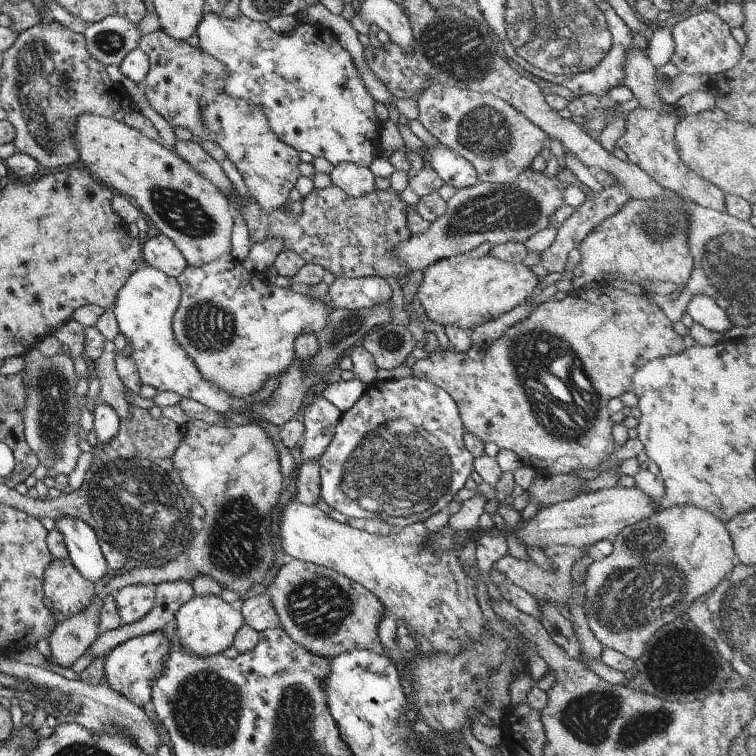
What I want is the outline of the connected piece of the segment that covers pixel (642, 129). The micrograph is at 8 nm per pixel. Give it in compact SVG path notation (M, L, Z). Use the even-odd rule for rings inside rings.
M636 106L624 114L625 130L617 137L615 146L625 153L626 160L638 166L647 176L650 176L660 187L675 193L682 199L689 200L699 206L712 211L723 212L725 210L725 194L714 184L703 180L694 172L691 172L677 154L674 128L678 121L675 109L671 114L667 112L655 112L653 108L639 108Z

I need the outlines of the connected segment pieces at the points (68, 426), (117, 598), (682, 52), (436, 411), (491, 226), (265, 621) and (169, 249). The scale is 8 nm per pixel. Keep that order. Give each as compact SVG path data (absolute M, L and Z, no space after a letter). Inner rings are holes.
M31 348L27 350L25 354L21 355L23 359L23 369L19 372L21 374L21 382L25 384L25 408L21 412L21 420L23 420L23 440L25 444L29 446L33 456L37 457L39 465L43 465L46 470L53 468L53 474L55 476L63 474L69 476L74 472L75 462L81 454L81 450L78 447L78 441L84 437L79 424L79 412L78 402L75 399L76 391L75 386L79 381L79 376L75 374L73 370L73 364L71 358L67 352L59 350L51 356L43 356L37 348Z
M136 584L121 587L112 595L117 614L122 624L129 624L143 618L153 606L154 587Z
M698 11L694 14L684 16L676 22L671 29L674 49L671 54L670 63L680 73L689 76L713 76L729 70L737 64L740 57L741 47L731 37L729 27L714 12Z
M415 377L399 378L398 380L375 380L366 387L361 398L357 400L347 412L341 413L333 431L333 438L329 441L325 452L319 456L319 496L321 500L350 519L379 519L386 522L393 531L402 529L405 525L423 522L431 514L442 511L447 507L451 498L463 488L465 480L472 471L474 456L469 454L463 442L463 426L458 415L456 404L451 397L439 386Z
M525 168L517 180L513 180L513 184L479 182L456 190L446 201L443 216L434 220L429 230L423 234L411 233L405 242L393 248L391 254L411 271L421 270L439 259L468 252L481 242L488 242L491 246L504 242L525 242L529 236L549 226L551 214L565 204L567 185L555 176L549 178L543 172Z
M255 595L247 598L241 604L240 610L244 623L258 633L280 626L279 617L273 610L267 595Z
M157 232L149 233L142 240L141 254L144 263L164 272L168 277L176 277L186 267L185 259L175 244Z

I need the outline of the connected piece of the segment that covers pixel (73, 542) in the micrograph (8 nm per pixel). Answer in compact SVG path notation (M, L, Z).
M63 516L54 522L55 529L63 536L68 559L77 572L91 583L101 580L109 569L99 548L99 540L91 527L83 520L69 516Z

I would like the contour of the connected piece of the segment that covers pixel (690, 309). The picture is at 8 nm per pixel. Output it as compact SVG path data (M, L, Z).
M709 295L691 297L684 312L689 314L693 323L700 324L706 329L717 330L717 333L723 333L729 328L723 311Z

